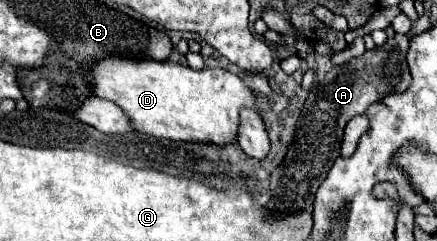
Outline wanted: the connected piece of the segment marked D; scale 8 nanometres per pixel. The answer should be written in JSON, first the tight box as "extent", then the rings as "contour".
{"extent":[88,59,274,145],"contour":[[[102,59],[88,75],[92,75],[92,87],[96,87],[98,97],[122,107],[140,133],[158,139],[232,145],[238,137],[242,109],[254,109],[262,117],[274,107],[272,99],[252,93],[238,75],[222,67],[192,71],[188,65],[170,61]]]}

